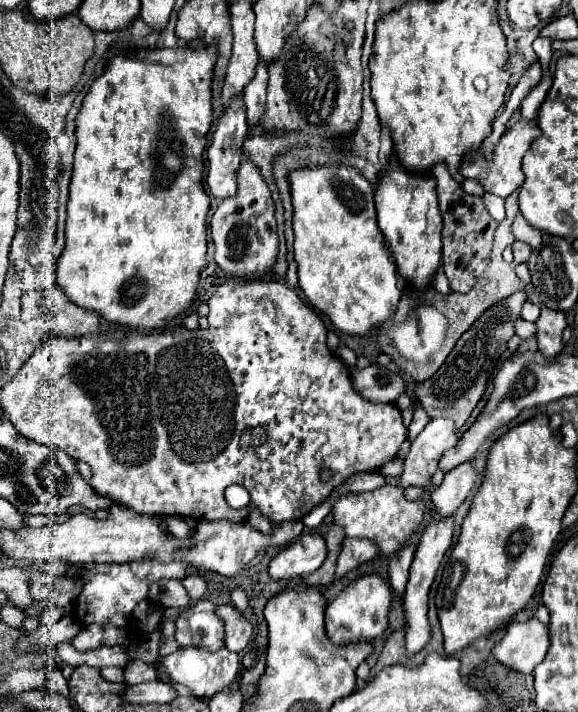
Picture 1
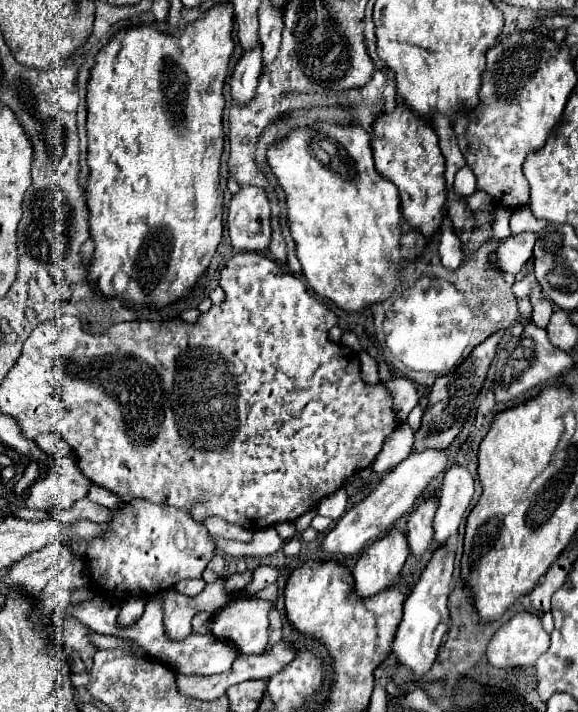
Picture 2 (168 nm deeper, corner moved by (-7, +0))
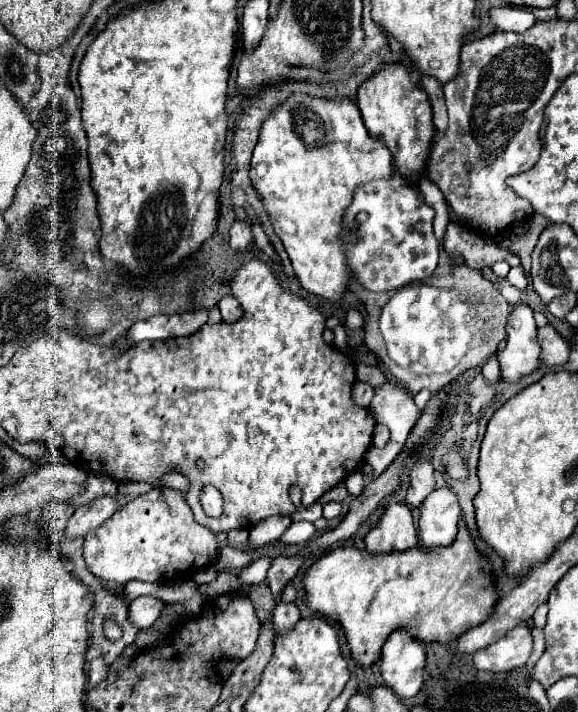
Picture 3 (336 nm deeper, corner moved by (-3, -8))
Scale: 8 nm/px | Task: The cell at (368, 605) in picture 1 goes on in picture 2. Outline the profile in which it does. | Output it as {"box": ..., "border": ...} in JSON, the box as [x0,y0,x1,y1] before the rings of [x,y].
{"box":[353,528,409,596],"border":[[[393,528],[383,540],[371,544],[353,568],[355,590],[359,596],[373,596],[395,584],[407,556],[409,544],[401,528]]]}

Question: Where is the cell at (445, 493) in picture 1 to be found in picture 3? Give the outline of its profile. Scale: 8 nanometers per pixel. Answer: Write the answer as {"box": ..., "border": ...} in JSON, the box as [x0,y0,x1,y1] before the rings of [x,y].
{"box":[419,486,461,548],"border":[[[441,486],[423,502],[423,510],[419,510],[419,540],[423,548],[447,546],[455,540],[459,520],[461,520],[461,504],[457,492],[449,486]]]}

